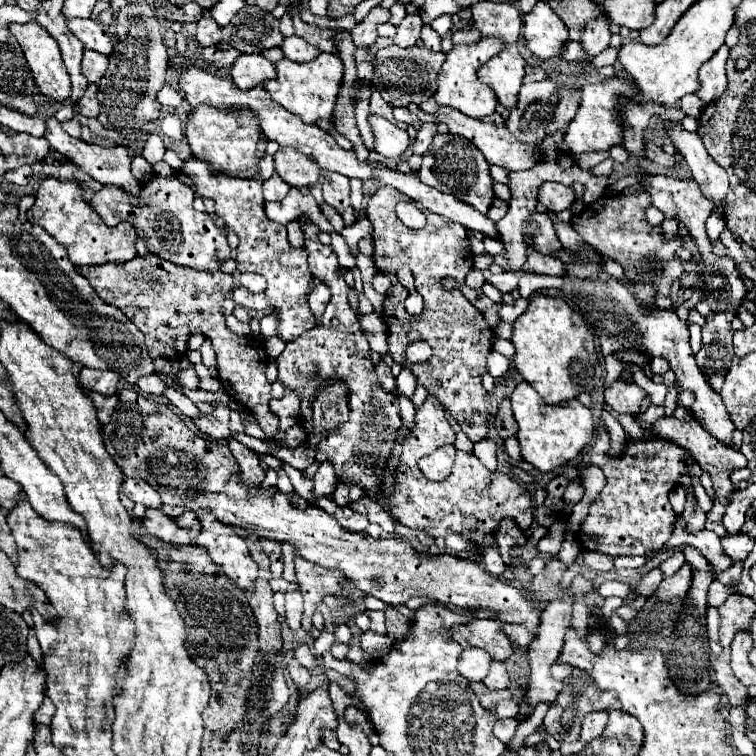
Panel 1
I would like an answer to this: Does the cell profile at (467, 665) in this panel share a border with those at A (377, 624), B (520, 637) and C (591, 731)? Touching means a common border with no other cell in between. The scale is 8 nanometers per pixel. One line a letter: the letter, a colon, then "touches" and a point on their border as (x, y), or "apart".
A: apart
B: apart
C: apart

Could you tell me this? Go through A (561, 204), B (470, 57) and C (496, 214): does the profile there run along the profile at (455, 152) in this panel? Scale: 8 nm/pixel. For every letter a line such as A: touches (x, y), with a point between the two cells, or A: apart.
A: apart
B: apart
C: touches (490, 205)

